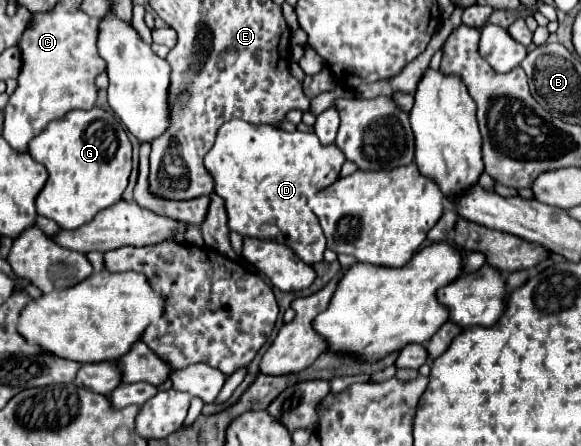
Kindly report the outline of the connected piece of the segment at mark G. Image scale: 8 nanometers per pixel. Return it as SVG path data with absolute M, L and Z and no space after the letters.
M92 107L88 111L72 109L70 113L66 113L66 117L52 121L44 129L44 133L40 133L36 139L30 141L28 153L32 155L34 161L42 163L48 169L48 181L36 197L38 215L56 221L62 229L78 229L80 225L86 225L88 221L92 221L94 215L100 213L102 209L118 203L122 199L122 193L128 185L130 171L132 171L130 139L120 119L114 113L104 111L100 107Z

